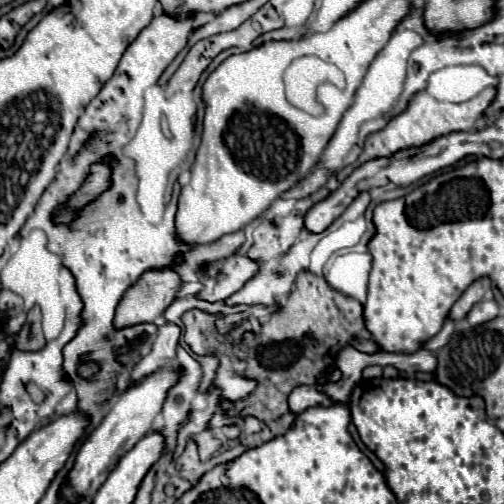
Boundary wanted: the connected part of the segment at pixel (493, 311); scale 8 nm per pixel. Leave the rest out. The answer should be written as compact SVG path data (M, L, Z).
M481 300L479 304L475 304L475 308L471 308L471 312L467 314L467 320L469 324L477 326L477 324L483 324L487 320L493 320L499 312L499 306L495 300Z

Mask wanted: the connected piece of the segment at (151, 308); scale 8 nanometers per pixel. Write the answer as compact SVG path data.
M171 270L143 274L139 284L129 288L127 296L119 302L115 326L123 328L139 322L153 322L175 300L179 286L181 280Z

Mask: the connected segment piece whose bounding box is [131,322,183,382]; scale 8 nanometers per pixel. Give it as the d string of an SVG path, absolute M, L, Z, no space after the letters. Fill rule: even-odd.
M167 322L157 330L155 342L151 342L151 348L143 354L143 360L131 368L133 382L139 382L143 376L159 370L163 364L171 364L177 358L177 348L179 348L179 338L181 338L181 326L175 326Z

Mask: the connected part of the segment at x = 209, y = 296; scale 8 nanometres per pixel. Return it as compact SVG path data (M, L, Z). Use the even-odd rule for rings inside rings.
M235 252L233 256L219 262L219 272L203 278L203 290L199 292L201 300L219 302L227 300L231 294L239 292L247 280L259 272L259 262L251 260L247 254Z

